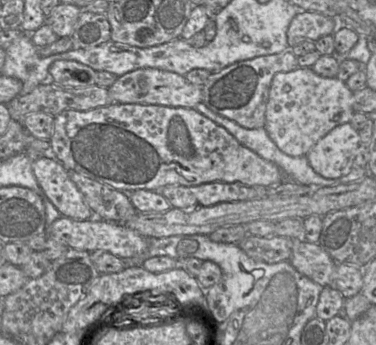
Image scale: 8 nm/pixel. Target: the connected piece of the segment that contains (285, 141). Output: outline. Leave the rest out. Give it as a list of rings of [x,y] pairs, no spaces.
[[[298,67],[274,75],[269,90],[264,129],[285,154],[306,156],[310,149],[336,126],[350,122],[353,92],[345,82],[317,75],[311,67]]]

